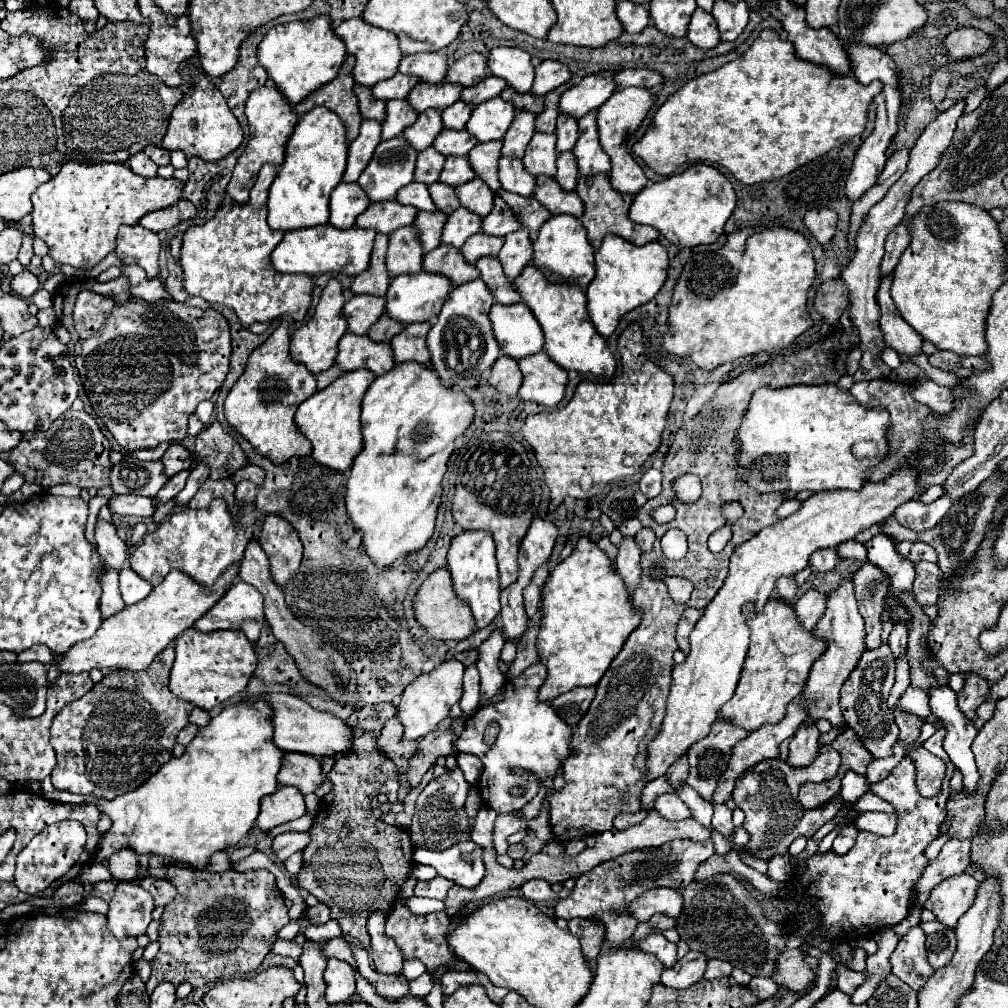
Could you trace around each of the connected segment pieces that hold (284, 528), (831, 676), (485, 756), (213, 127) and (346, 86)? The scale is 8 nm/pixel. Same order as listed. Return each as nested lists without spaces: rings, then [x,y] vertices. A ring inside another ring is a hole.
[[[267,516],[259,534],[259,544],[271,564],[271,578],[277,586],[285,586],[299,570],[303,546],[289,522],[279,516]]]
[[[853,576],[843,578],[839,582],[839,586],[827,596],[827,606],[825,606],[823,616],[817,620],[815,636],[819,640],[825,640],[827,646],[825,646],[823,654],[813,662],[811,672],[809,672],[809,678],[807,678],[807,686],[803,690],[805,692],[805,698],[817,700],[815,706],[809,708],[805,722],[811,722],[815,718],[817,720],[819,718],[825,718],[831,724],[835,724],[835,728],[839,732],[843,732],[845,720],[843,720],[841,710],[839,710],[839,690],[841,690],[843,682],[849,678],[849,674],[853,672],[853,668],[857,666],[857,660],[861,658],[861,654],[865,652],[865,646],[863,646],[865,628],[863,628],[863,618],[861,618],[861,614],[857,610]]]
[[[543,664],[529,666],[525,672],[521,672],[521,676],[517,676],[513,682],[505,686],[505,700],[499,706],[497,704],[481,706],[475,714],[467,718],[465,730],[455,742],[457,750],[471,752],[481,758],[483,774],[477,782],[477,788],[481,792],[483,804],[497,810],[499,814],[521,810],[529,800],[537,796],[539,792],[537,782],[549,774],[555,774],[563,758],[569,756],[569,740],[573,730],[561,718],[555,716],[555,710],[549,704],[537,700],[537,692],[545,676],[547,672]],[[493,720],[499,722],[501,732],[497,740],[489,746],[483,740],[483,732],[485,732],[485,726]],[[515,768],[525,768],[533,772],[537,780],[529,780],[529,784],[515,784]],[[513,788],[521,788],[521,794],[513,796],[511,794]]]
[[[199,76],[195,84],[183,94],[181,102],[175,106],[169,118],[167,134],[161,144],[167,150],[183,150],[187,158],[199,156],[207,162],[215,162],[233,152],[241,144],[241,140],[243,130],[233,112],[229,110],[225,96],[221,96],[221,92],[205,76]]]
[[[345,56],[345,62],[343,62],[335,80],[323,84],[315,92],[311,92],[303,102],[293,106],[293,112],[299,114],[299,116],[307,114],[309,110],[313,110],[317,106],[325,106],[325,108],[333,110],[341,118],[341,122],[347,130],[349,142],[353,142],[357,138],[359,124],[363,120],[361,114],[359,114],[357,96],[353,94],[353,86],[355,86],[355,80],[351,76],[353,64],[355,64],[353,56]]]

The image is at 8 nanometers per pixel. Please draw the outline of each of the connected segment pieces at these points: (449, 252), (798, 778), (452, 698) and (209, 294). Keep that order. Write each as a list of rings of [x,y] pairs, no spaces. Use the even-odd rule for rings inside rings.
[[[439,246],[437,250],[425,254],[423,270],[425,272],[435,272],[435,274],[441,274],[441,276],[449,278],[453,286],[461,286],[469,280],[479,278],[477,268],[473,264],[467,264],[459,250],[443,248],[443,246]]]
[[[825,744],[825,746],[819,746],[819,754],[813,760],[813,764],[803,766],[803,768],[793,768],[785,760],[773,758],[773,760],[763,760],[759,764],[751,766],[749,770],[745,770],[741,774],[741,778],[737,778],[737,784],[733,790],[733,800],[735,800],[737,808],[741,808],[745,812],[743,828],[751,834],[751,842],[745,848],[763,860],[769,860],[775,854],[785,854],[789,844],[797,836],[803,834],[809,838],[825,822],[833,820],[843,806],[841,796],[835,796],[833,800],[829,800],[821,808],[807,810],[799,804],[795,794],[803,782],[827,780],[827,778],[837,774],[837,768],[839,768],[839,754],[829,744]],[[787,794],[791,794],[791,796],[787,796]]]
[[[447,660],[433,668],[429,674],[421,674],[417,680],[413,680],[405,692],[401,694],[401,700],[397,704],[397,720],[403,724],[403,740],[421,740],[429,732],[437,730],[437,724],[449,714],[451,706],[461,698],[461,678],[463,678],[463,664],[457,660]]]
[[[265,164],[245,204],[223,204],[217,214],[201,224],[191,226],[183,234],[181,258],[183,288],[191,296],[199,296],[209,304],[221,304],[235,310],[243,328],[255,322],[269,322],[279,316],[291,316],[301,322],[311,304],[313,280],[309,276],[281,276],[273,272],[269,256],[281,242],[283,232],[273,232],[267,226],[267,192],[277,174],[277,168]]]

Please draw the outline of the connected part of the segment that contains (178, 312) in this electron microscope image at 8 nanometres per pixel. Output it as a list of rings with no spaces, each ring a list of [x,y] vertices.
[[[83,290],[77,294],[73,320],[79,334],[75,364],[87,398],[95,414],[125,450],[133,452],[139,448],[155,448],[163,442],[181,442],[187,436],[187,418],[195,412],[199,402],[213,398],[229,372],[229,324],[213,308],[189,308],[173,300],[157,300],[153,304],[127,300],[127,304],[119,306],[107,296]]]

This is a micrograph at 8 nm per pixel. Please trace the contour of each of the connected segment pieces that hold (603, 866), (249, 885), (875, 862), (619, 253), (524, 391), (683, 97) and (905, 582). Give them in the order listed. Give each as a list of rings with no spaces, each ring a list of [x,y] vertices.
[[[675,840],[667,842],[659,848],[641,848],[629,850],[615,860],[601,862],[597,868],[581,874],[575,882],[571,896],[557,900],[553,916],[555,918],[589,918],[597,920],[605,928],[605,940],[611,948],[621,948],[627,944],[629,936],[633,936],[637,920],[627,910],[627,906],[641,894],[653,888],[685,888],[693,882],[693,874],[701,862],[705,862],[713,854],[713,842],[697,844],[691,840]]]
[[[169,866],[167,880],[177,888],[177,896],[165,906],[159,926],[159,952],[151,962],[151,978],[147,980],[147,992],[151,994],[157,984],[171,982],[179,986],[189,982],[193,988],[215,984],[223,976],[245,976],[257,970],[263,958],[269,954],[275,934],[291,922],[283,894],[275,886],[275,876],[267,870],[257,872],[197,872],[191,868]]]
[[[939,728],[923,746],[939,756],[941,760],[945,760],[947,764],[947,774],[943,778],[943,788],[939,790],[937,796],[933,798],[923,798],[917,790],[917,784],[915,784],[915,764],[909,756],[903,756],[903,760],[893,768],[893,772],[877,782],[877,784],[871,784],[871,790],[887,800],[895,812],[897,812],[897,830],[893,836],[889,838],[881,838],[881,836],[873,836],[869,832],[859,832],[857,836],[857,842],[855,846],[843,854],[843,856],[837,856],[833,850],[825,852],[825,854],[813,854],[811,858],[805,860],[805,866],[803,870],[791,880],[791,886],[793,886],[793,892],[789,898],[779,898],[779,896],[773,896],[773,894],[765,894],[765,900],[757,900],[759,906],[765,910],[765,916],[767,920],[773,920],[775,924],[785,924],[785,926],[797,926],[797,928],[805,928],[805,926],[811,926],[811,916],[817,914],[817,922],[815,922],[815,928],[819,930],[821,936],[833,940],[833,942],[841,942],[841,940],[855,940],[855,938],[863,938],[863,936],[871,936],[875,934],[873,930],[881,930],[883,926],[893,926],[893,924],[899,924],[907,914],[909,914],[909,892],[913,892],[913,884],[917,882],[917,876],[921,876],[923,868],[925,868],[925,848],[927,844],[939,836],[940,825],[945,819],[945,800],[949,798],[949,780],[951,780],[951,774],[953,774],[953,762],[949,760],[947,752],[943,750],[943,738],[945,738],[945,728]]]
[[[605,236],[601,248],[595,254],[595,278],[587,286],[587,312],[603,338],[609,338],[617,328],[617,322],[633,308],[647,304],[659,292],[667,278],[667,250],[659,242],[649,242],[645,246],[629,244],[621,236]]]
[[[545,352],[525,356],[517,360],[523,372],[523,384],[519,388],[519,398],[537,402],[543,406],[557,406],[563,400],[567,386],[567,372],[557,368]]]
[[[763,30],[759,34],[759,38],[753,42],[753,46],[743,56],[739,56],[733,62],[727,62],[719,70],[713,70],[709,74],[703,74],[703,76],[697,76],[697,78],[689,80],[681,90],[673,92],[665,100],[665,104],[659,106],[659,110],[653,114],[651,126],[641,136],[641,140],[633,144],[633,152],[637,156],[641,156],[643,162],[649,168],[653,168],[657,174],[661,174],[661,176],[669,176],[669,174],[677,172],[679,168],[683,168],[685,164],[691,164],[691,162],[709,162],[709,164],[717,164],[717,166],[727,168],[743,184],[759,184],[759,182],[767,182],[767,180],[777,180],[779,176],[785,176],[785,174],[793,172],[795,168],[799,168],[799,166],[803,166],[803,164],[827,154],[829,150],[833,150],[833,148],[845,144],[847,140],[851,140],[853,136],[861,134],[865,130],[865,122],[867,122],[867,108],[869,108],[873,96],[879,90],[881,90],[881,84],[863,86],[853,76],[833,76],[831,72],[825,72],[825,68],[817,68],[817,64],[809,64],[805,60],[793,58],[793,44],[789,44],[787,40],[781,40],[777,36],[777,32],[773,32],[773,30]]]
[[[877,534],[873,536],[865,546],[867,546],[867,562],[877,566],[889,584],[887,596],[885,596],[885,610],[893,612],[895,608],[905,608],[907,614],[911,616],[909,608],[903,604],[899,598],[899,592],[913,592],[913,580],[915,580],[915,568],[913,562],[903,558],[897,548],[897,540],[887,536],[887,534]]]

